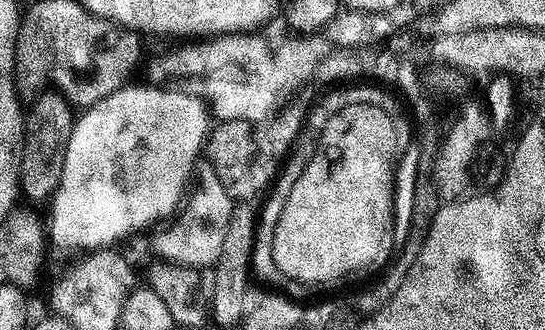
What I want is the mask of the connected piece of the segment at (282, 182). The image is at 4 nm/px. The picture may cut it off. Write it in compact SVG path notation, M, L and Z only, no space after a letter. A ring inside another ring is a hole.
M342 85L338 87L342 95L337 95L334 89L327 90L322 95L326 103L321 99L317 101L321 103L319 107L316 103L318 111L311 106L310 110L306 112L306 123L300 129L300 133L296 137L293 147L290 149L289 155L286 157L285 163L282 164L282 170L278 172L278 178L274 180L272 186L269 188L266 200L262 203L262 212L257 212L256 226L254 229L254 244L252 245L252 257L250 258L250 270L253 278L258 279L262 283L271 283L271 288L278 289L278 286L283 286L284 280L280 269L276 269L276 261L272 257L272 233L276 233L276 221L280 221L280 213L284 209L284 201L288 201L288 193L292 193L292 185L296 185L296 180L300 177L300 173L304 173L304 169L308 165L308 161L312 161L310 154L310 147L318 148L318 140L314 137L322 136L324 129L322 123L328 125L328 121L332 121L332 117L336 117L334 111L340 113L338 107L348 109L346 103L350 105L360 105L358 99L362 99L362 95L374 95L374 85Z

